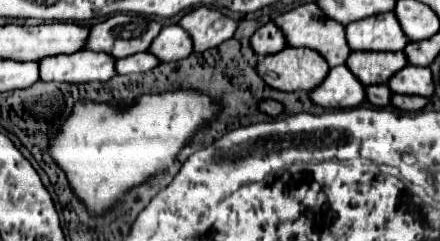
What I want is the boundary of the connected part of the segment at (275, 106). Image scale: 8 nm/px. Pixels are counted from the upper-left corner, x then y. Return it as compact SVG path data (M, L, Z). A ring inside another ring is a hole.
M262 100L262 102L258 104L258 108L260 108L264 114L268 114L268 116L278 116L278 114L282 112L282 104L276 102L276 100Z

